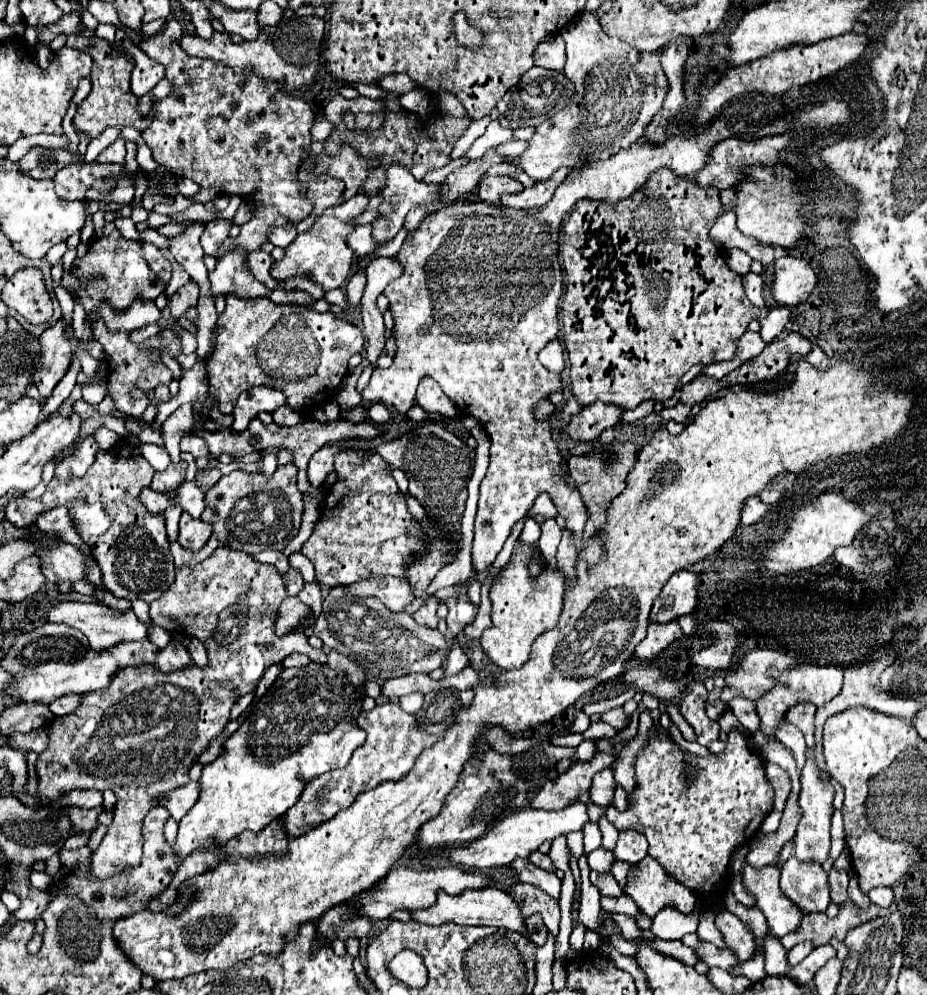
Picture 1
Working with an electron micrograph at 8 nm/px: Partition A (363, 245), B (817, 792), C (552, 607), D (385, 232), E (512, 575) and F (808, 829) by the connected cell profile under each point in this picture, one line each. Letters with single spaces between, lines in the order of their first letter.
A
B F
C E
D

